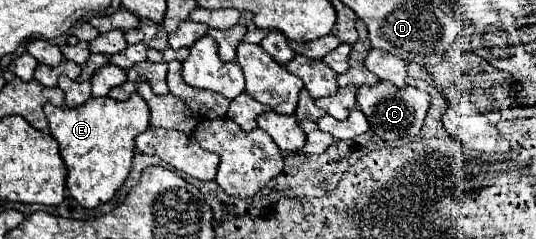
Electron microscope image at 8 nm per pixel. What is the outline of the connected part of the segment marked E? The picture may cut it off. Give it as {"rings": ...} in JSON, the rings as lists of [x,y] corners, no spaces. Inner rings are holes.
{"rings":[[[133,93],[127,101],[91,97],[85,105],[75,109],[65,105],[53,107],[51,103],[45,103],[43,107],[49,119],[49,133],[59,143],[61,159],[69,171],[67,189],[71,191],[73,199],[85,209],[95,209],[97,205],[111,201],[131,171],[135,149],[133,139],[149,127],[147,103],[139,93]]]}

